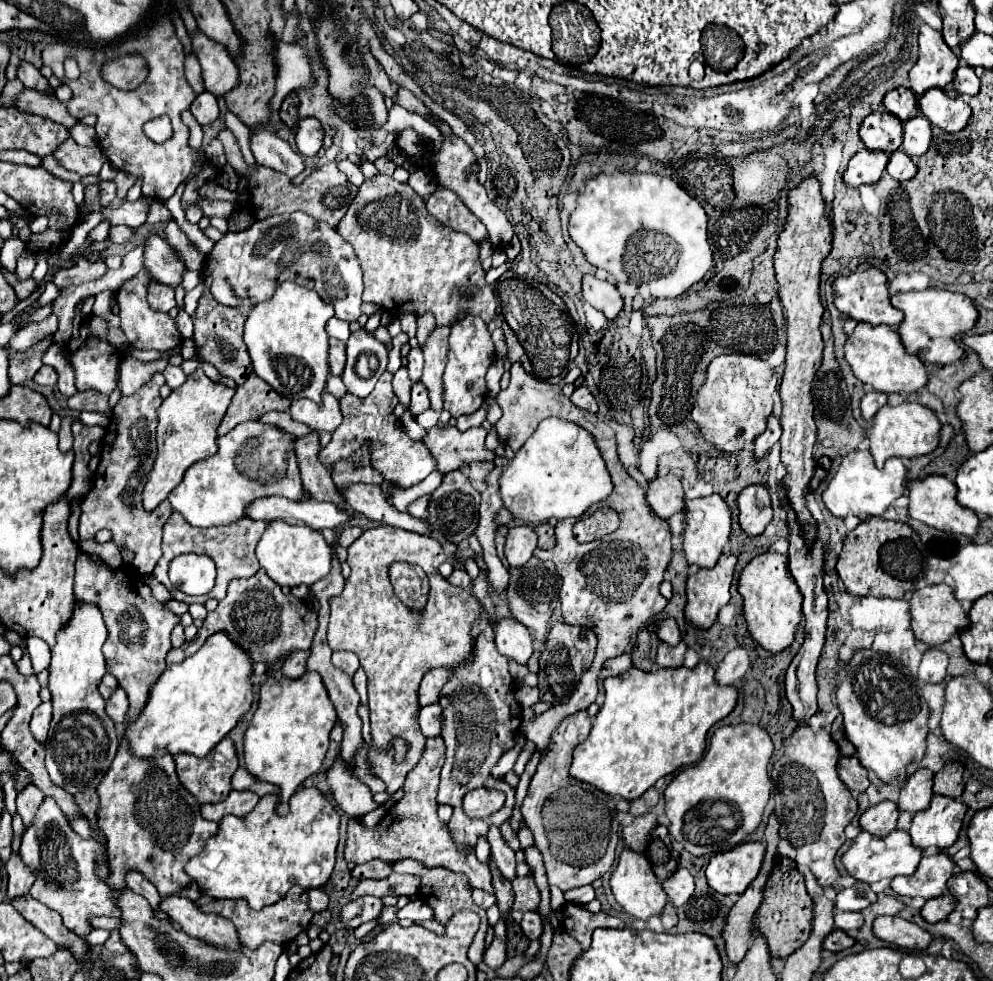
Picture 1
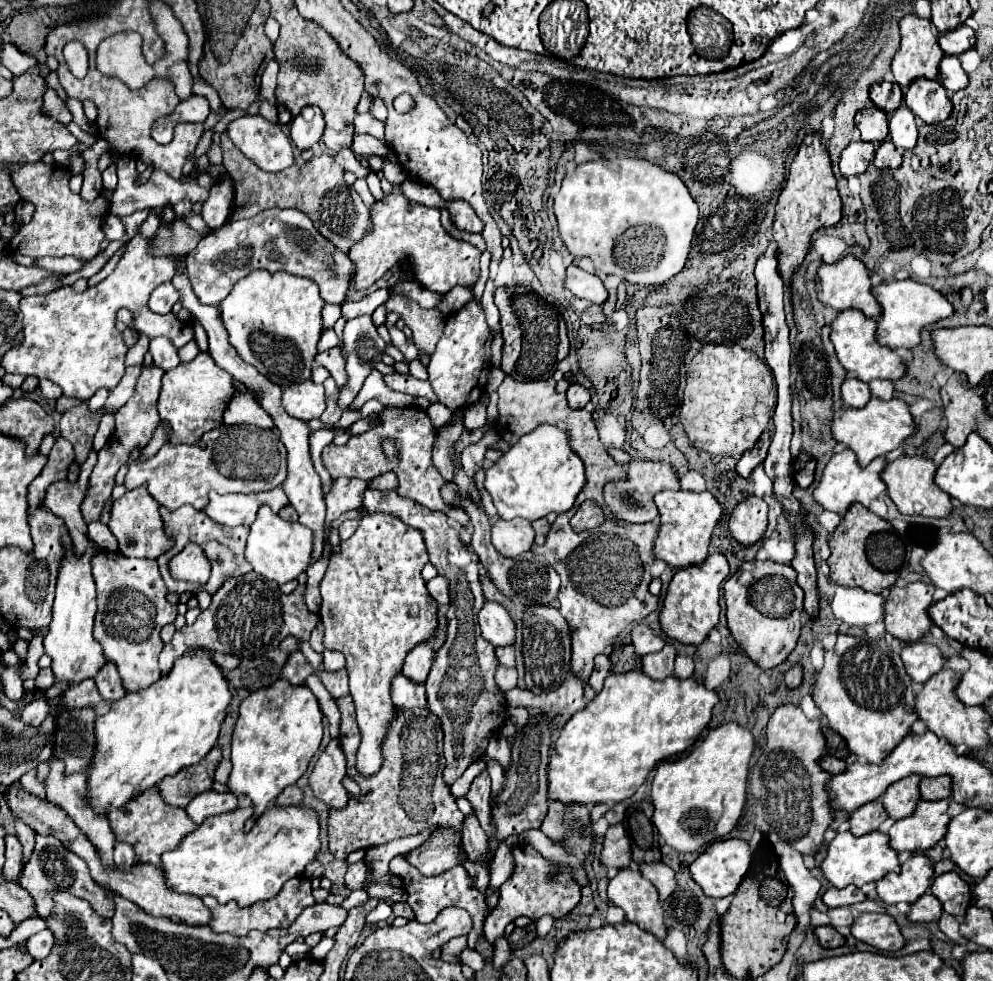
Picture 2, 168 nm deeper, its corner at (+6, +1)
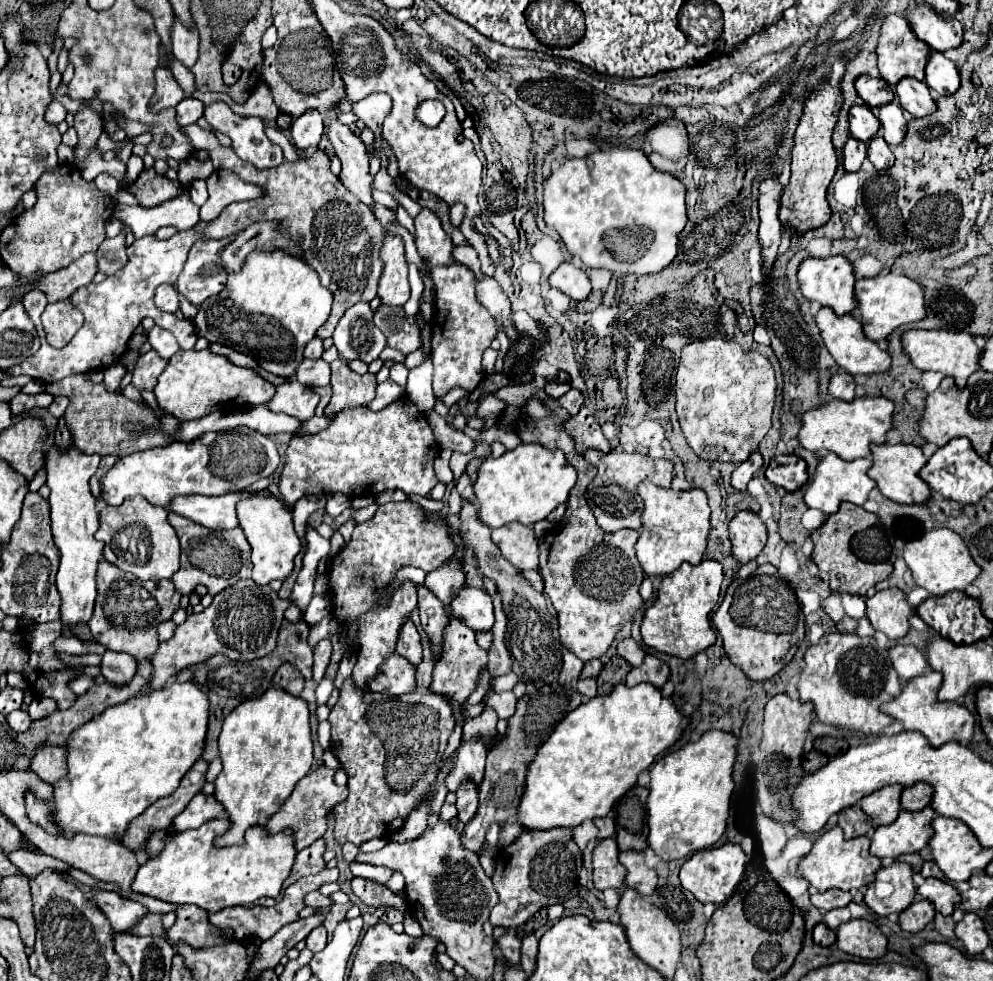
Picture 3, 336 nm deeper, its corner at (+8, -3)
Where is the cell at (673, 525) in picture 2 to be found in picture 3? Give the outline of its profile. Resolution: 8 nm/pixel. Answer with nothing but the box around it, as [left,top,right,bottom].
[636,482,710,576]

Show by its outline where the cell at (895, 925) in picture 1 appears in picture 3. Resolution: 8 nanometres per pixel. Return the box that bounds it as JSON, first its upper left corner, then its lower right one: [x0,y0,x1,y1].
[838,920,888,960]

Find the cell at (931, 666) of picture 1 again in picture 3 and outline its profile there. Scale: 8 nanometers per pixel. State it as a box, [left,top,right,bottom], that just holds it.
[890,646,930,684]

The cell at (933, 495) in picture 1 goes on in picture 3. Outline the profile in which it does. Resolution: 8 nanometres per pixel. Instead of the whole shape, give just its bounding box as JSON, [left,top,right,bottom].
[868,444,930,504]

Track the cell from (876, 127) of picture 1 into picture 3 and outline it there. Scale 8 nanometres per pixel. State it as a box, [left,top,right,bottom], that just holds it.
[850,106,880,142]

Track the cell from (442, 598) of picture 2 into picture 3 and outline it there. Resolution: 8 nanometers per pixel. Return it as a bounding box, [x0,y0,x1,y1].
[418,586,448,656]

